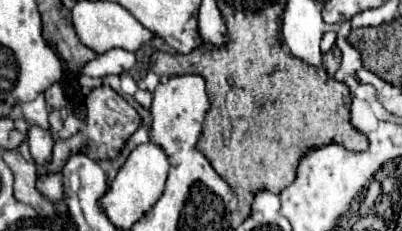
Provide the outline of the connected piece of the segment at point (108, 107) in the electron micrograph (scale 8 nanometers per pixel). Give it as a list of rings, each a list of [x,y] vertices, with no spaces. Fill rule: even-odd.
[[[98,86],[94,88],[85,100],[86,104],[86,117],[85,117],[85,128],[78,132],[76,136],[70,136],[66,140],[58,138],[56,144],[54,144],[54,156],[52,156],[52,162],[48,164],[48,168],[52,172],[58,172],[62,170],[66,158],[72,154],[72,152],[86,152],[90,158],[94,160],[102,160],[102,158],[114,158],[122,144],[128,140],[130,134],[136,132],[136,128],[140,126],[140,116],[138,112],[118,94],[114,92],[110,86]]]

